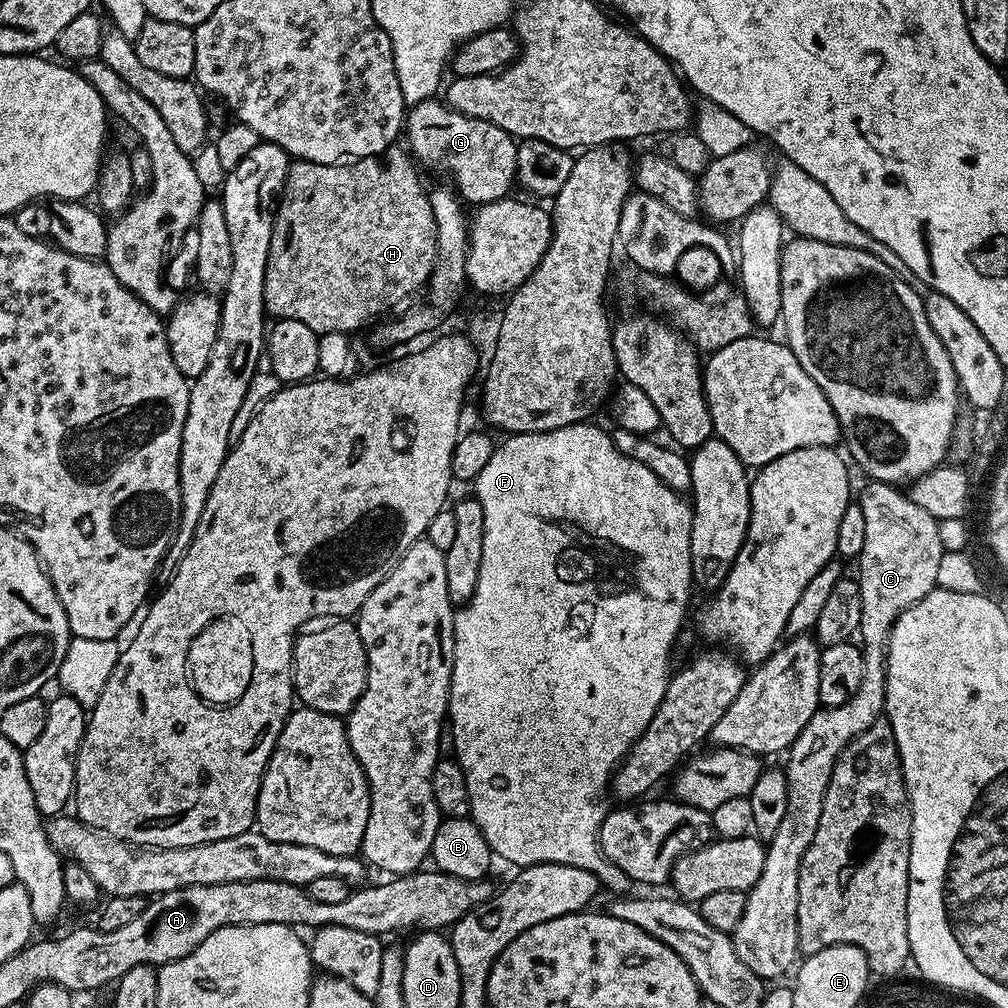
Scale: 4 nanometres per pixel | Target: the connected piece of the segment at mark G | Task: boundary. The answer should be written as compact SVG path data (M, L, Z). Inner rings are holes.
M429 98L411 105L406 112L406 136L411 155L421 165L436 172L449 172L451 183L461 201L472 206L505 199L517 183L517 141L506 130L461 112L453 112L447 103Z

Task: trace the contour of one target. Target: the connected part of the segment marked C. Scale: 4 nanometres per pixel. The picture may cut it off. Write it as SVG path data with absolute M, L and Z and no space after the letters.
M868 482L860 492L858 503L864 519L864 541L858 557L862 598L858 640L864 650L864 677L858 694L854 694L850 702L833 708L821 707L815 712L786 753L786 814L777 832L767 841L766 865L758 882L746 894L746 908L732 933L732 945L738 958L763 980L790 972L797 963L800 954L797 946L798 874L804 851L814 842L818 818L822 818L822 802L836 759L854 737L862 735L875 720L881 719L886 698L888 635L899 616L936 587L938 566L946 551L939 523L897 485Z

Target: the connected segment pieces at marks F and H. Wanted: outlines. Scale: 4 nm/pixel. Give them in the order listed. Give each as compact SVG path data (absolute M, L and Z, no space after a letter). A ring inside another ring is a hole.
M592 422L583 424L571 424L562 426L558 430L549 432L518 432L504 438L496 444L494 454L490 454L490 462L482 469L474 481L474 495L482 502L482 514L486 514L486 530L482 542L482 566L478 566L478 586L476 593L468 599L468 603L457 607L452 618L452 629L454 630L454 654L452 655L452 681L450 682L450 694L448 695L447 719L452 724L452 744L456 747L454 753L460 768L465 774L466 786L469 792L469 806L471 808L470 819L477 824L486 838L486 842L492 847L493 853L504 860L509 860L515 866L527 866L529 864L578 864L586 870L596 873L601 885L605 889L613 888L616 894L624 894L628 887L633 887L634 882L622 870L618 870L613 864L605 860L600 853L600 827L604 821L606 805L604 805L604 792L609 791L610 781L614 769L627 757L632 743L650 726L650 718L658 710L662 698L668 689L668 682L672 668L672 647L676 644L676 635L684 624L684 615L688 612L688 595L694 592L692 582L692 559L690 558L690 530L692 529L692 505L681 493L666 486L642 462L624 455L614 446L611 435L607 431L595 428Z
M393 146L378 156L362 156L351 162L339 164L315 164L309 160L296 160L289 163L288 176L284 180L282 195L276 208L276 221L272 223L272 241L266 262L264 310L269 317L306 322L306 326L310 326L310 330L314 330L317 334L332 332L353 334L352 332L358 331L359 328L367 329L373 322L391 313L393 311L391 308L395 304L403 305L405 303L403 300L411 292L416 292L419 288L421 291L427 285L428 278L432 275L432 268L436 264L436 223L429 193L426 188L424 192L424 184L416 173L417 165L413 157L403 147L401 148Z

